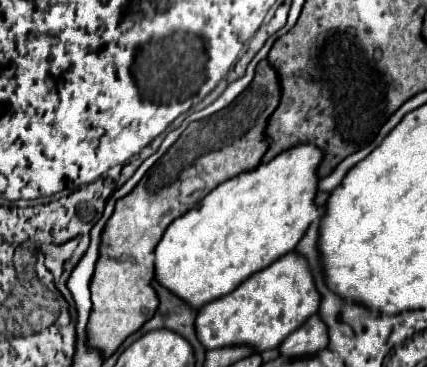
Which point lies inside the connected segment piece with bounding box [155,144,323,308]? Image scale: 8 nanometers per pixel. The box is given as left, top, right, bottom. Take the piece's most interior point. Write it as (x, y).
(239, 228)

